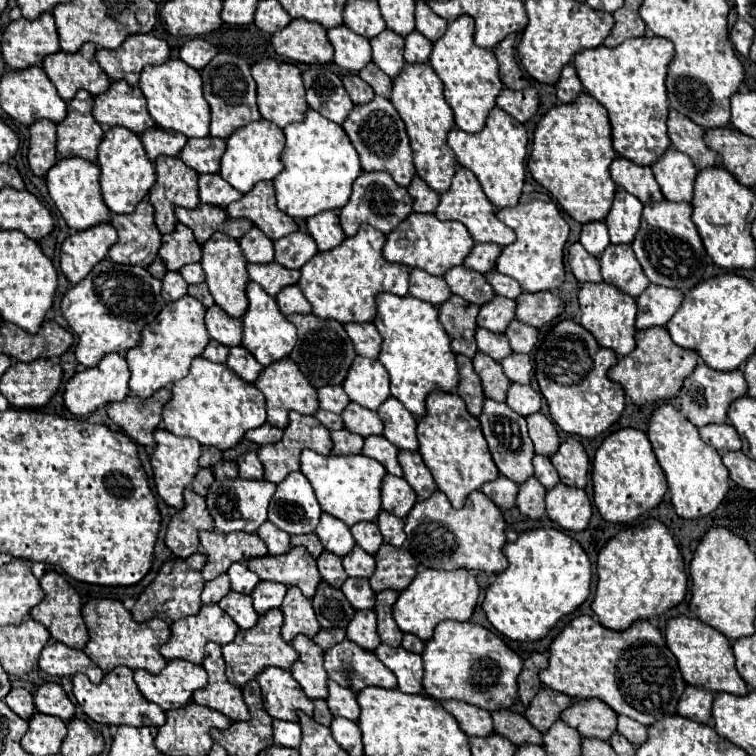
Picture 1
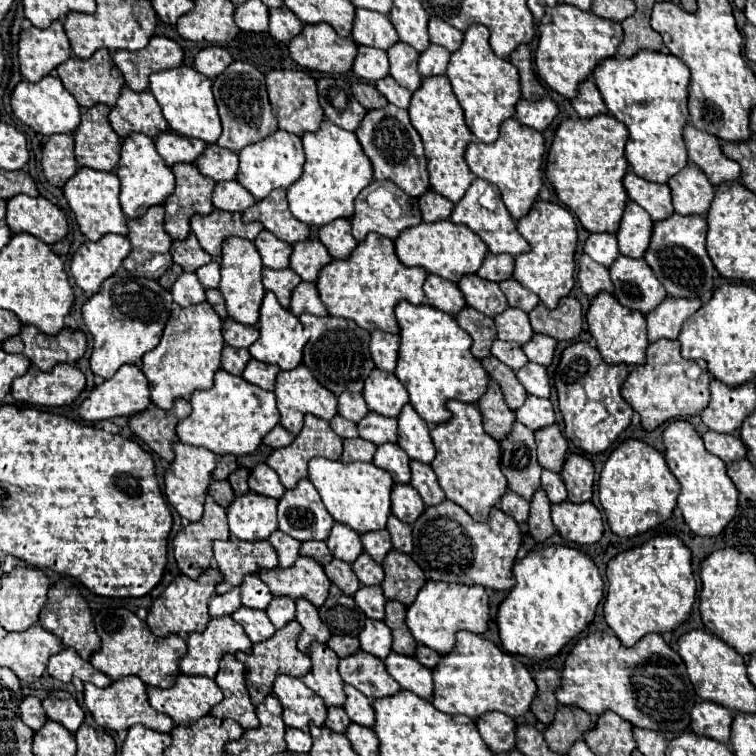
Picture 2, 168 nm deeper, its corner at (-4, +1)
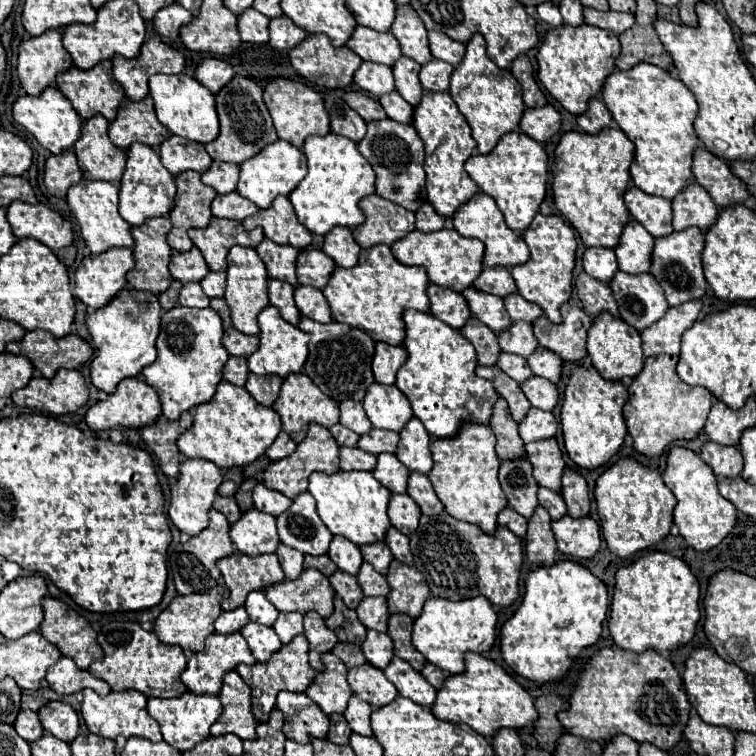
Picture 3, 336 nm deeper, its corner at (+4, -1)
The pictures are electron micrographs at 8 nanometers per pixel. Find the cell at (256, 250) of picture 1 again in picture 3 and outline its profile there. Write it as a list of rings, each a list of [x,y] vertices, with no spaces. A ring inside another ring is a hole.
[[[264,238],[260,242],[260,246],[256,248],[256,252],[264,260],[270,278],[290,282],[294,288],[300,286],[298,278],[296,278],[296,270],[294,270],[300,250],[296,250],[292,246],[280,246],[280,244]]]

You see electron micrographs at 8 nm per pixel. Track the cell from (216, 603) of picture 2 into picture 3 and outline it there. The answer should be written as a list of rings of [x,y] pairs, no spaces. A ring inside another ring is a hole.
[[[236,608],[232,612],[222,612],[218,616],[218,620],[214,622],[218,634],[234,634],[234,632],[240,632],[244,628],[244,624],[248,624],[248,614],[246,614],[244,608]]]

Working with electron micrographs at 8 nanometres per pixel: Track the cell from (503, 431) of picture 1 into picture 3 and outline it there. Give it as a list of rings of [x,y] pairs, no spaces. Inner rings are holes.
[[[504,460],[500,464],[500,484],[508,496],[510,508],[514,508],[524,518],[530,518],[538,506],[536,490],[538,484],[532,478],[532,466],[528,460]]]

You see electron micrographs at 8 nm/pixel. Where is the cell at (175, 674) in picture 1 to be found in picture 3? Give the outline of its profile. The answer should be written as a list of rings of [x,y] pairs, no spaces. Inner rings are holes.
[[[186,692],[180,698],[150,698],[148,712],[160,724],[164,742],[168,742],[172,748],[180,752],[186,752],[186,750],[192,750],[198,742],[210,738],[210,726],[222,714],[222,704],[216,696],[198,696],[198,694]]]

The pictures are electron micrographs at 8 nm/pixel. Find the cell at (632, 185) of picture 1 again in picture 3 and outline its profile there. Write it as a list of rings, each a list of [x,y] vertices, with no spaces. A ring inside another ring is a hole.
[[[630,188],[624,194],[624,202],[626,202],[626,208],[630,210],[630,214],[634,216],[634,220],[638,220],[654,238],[668,236],[674,232],[670,200],[656,198],[656,196],[644,194],[636,188]]]

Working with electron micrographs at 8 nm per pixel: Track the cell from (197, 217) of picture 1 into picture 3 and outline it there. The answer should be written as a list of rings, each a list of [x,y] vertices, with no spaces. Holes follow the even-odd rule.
[[[212,218],[208,228],[194,228],[188,232],[194,246],[202,252],[206,258],[210,270],[222,270],[226,266],[226,256],[232,246],[248,246],[256,248],[260,240],[264,240],[264,232],[260,228],[254,228],[252,232],[246,232],[242,222],[236,220],[224,220],[224,218]]]

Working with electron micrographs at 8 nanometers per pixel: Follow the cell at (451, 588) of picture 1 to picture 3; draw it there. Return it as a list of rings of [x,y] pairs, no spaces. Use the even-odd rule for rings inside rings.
[[[484,596],[460,602],[450,602],[444,598],[428,598],[420,618],[414,620],[412,644],[426,656],[428,662],[440,666],[444,672],[462,674],[466,652],[484,654],[492,650],[496,640],[496,622],[498,614]]]

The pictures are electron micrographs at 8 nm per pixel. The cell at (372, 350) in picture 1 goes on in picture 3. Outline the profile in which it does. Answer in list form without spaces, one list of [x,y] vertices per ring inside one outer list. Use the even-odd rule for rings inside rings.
[[[384,342],[376,344],[376,354],[372,362],[374,378],[378,384],[394,384],[396,372],[408,360],[408,352],[402,346],[390,346]]]

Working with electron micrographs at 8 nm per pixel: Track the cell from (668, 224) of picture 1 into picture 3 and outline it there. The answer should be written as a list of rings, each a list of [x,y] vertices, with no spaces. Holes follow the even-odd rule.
[[[686,228],[682,232],[672,232],[670,236],[664,238],[656,238],[650,274],[662,286],[670,306],[680,306],[684,302],[698,300],[704,296],[706,278],[702,274],[702,250],[704,250],[704,234],[698,228]]]

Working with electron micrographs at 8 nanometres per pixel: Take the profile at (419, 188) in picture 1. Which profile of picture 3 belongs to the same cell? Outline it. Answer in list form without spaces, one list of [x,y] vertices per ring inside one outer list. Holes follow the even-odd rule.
[[[426,202],[416,212],[416,228],[422,232],[436,232],[444,228],[444,218],[436,214],[436,210]]]

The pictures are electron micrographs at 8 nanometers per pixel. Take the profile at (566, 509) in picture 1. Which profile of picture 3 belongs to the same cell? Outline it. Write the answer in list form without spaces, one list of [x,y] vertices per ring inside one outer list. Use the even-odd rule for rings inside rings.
[[[564,516],[552,522],[558,550],[572,558],[592,558],[600,548],[600,528],[592,518]]]

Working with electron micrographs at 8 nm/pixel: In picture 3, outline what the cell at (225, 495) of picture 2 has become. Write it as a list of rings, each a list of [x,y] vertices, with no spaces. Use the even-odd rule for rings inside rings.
[[[218,496],[216,502],[214,502],[214,508],[216,508],[218,512],[222,512],[230,522],[238,522],[238,518],[240,518],[240,508],[238,508],[238,504],[236,504],[234,498]]]

